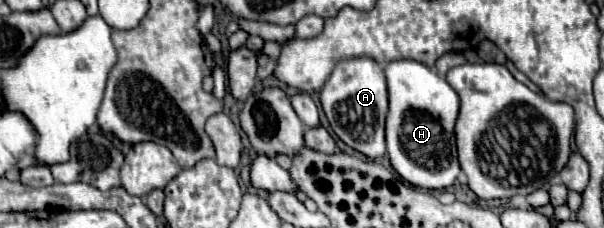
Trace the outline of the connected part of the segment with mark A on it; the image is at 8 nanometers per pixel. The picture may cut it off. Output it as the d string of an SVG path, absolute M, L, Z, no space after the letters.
M364 56L364 58L340 60L320 92L320 102L334 134L346 146L358 150L370 160L386 154L384 120L388 112L388 88L384 70L374 58Z

